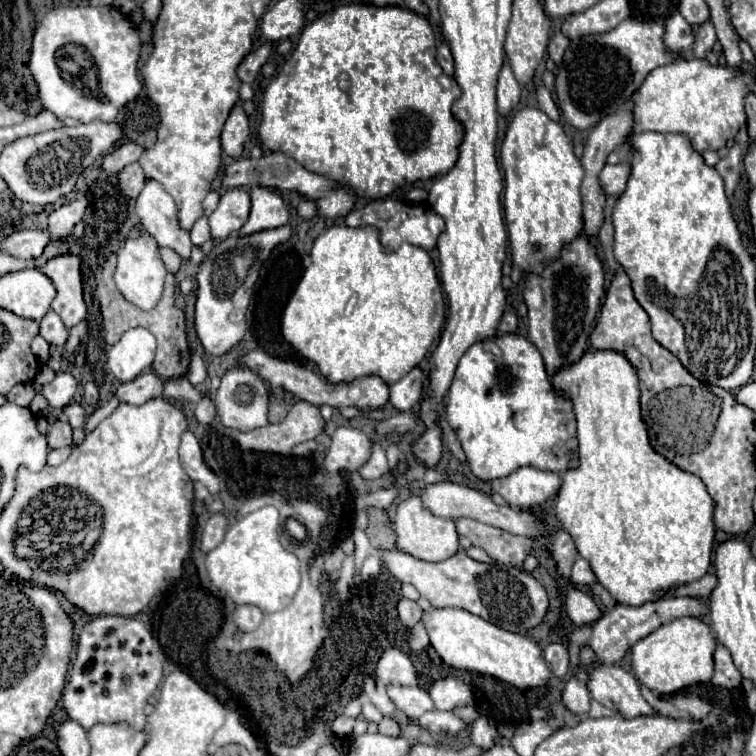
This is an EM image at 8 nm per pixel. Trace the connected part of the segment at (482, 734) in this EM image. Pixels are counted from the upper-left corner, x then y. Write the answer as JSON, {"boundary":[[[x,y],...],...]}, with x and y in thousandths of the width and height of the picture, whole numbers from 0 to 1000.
{"boundary":[[[635,948],[624,956],[624,962],[622,962],[624,985],[648,991],[648,988],[653,988],[653,975],[656,975],[656,962],[648,956],[646,948]]]}

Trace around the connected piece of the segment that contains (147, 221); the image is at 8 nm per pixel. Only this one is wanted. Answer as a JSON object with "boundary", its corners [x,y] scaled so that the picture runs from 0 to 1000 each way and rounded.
{"boundary":[[[193,237],[188,255],[180,261],[180,282],[212,327],[230,329],[241,343],[251,340],[257,327],[251,308],[235,298],[230,263],[204,237]]]}

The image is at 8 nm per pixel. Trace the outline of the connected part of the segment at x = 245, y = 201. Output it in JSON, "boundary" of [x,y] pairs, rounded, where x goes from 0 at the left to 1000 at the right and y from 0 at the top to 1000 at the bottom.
{"boundary":[[[302,250],[288,274],[275,287],[278,308],[283,316],[299,316],[307,308],[315,308],[331,284],[331,258],[323,250]]]}

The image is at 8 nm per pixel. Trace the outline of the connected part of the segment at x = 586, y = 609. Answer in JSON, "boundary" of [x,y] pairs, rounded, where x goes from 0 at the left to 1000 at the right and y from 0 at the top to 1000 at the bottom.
{"boundary":[[[751,776],[746,779],[746,787],[749,787],[749,811],[759,827],[786,824],[794,816],[791,800],[778,784],[770,784],[770,779]]]}

